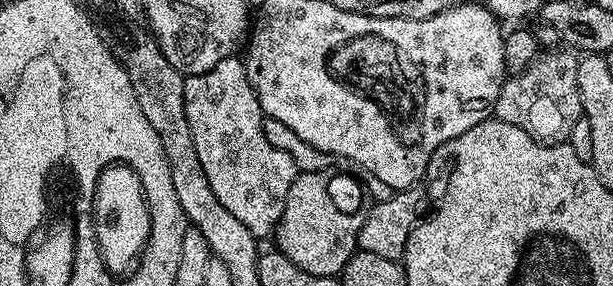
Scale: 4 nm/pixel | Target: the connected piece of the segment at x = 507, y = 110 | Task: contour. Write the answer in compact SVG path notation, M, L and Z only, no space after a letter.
M543 50L518 75L510 75L496 97L493 118L508 121L516 129L532 136L537 143L560 143L569 140L573 126L583 116L578 88L579 56L573 50Z

